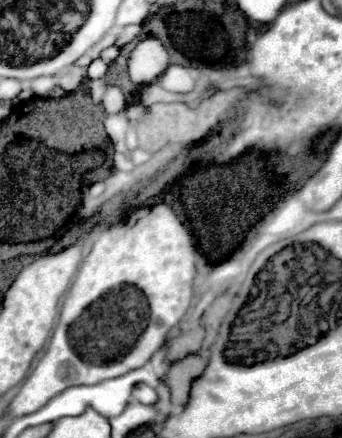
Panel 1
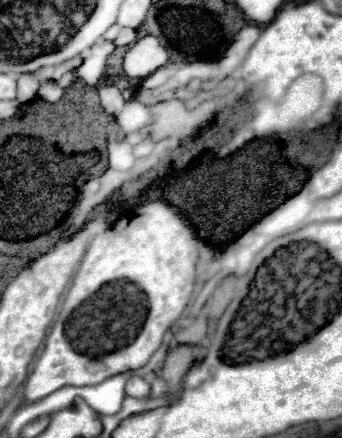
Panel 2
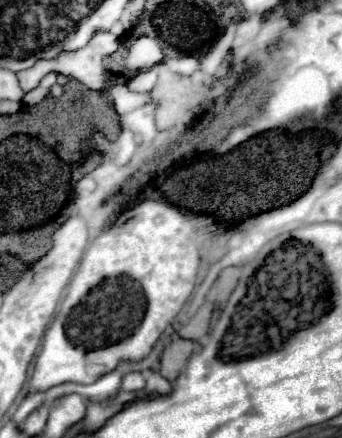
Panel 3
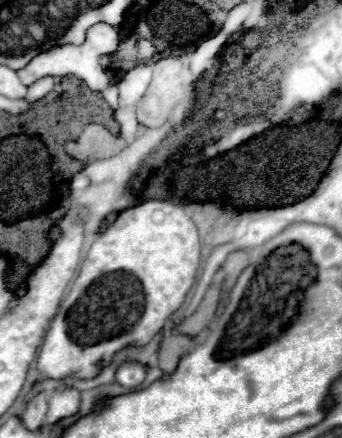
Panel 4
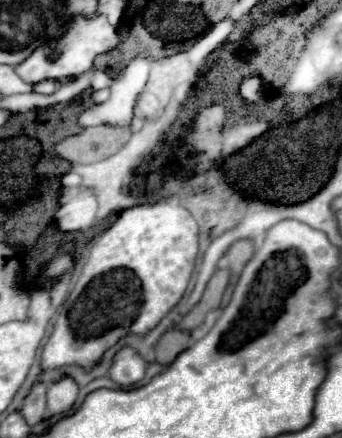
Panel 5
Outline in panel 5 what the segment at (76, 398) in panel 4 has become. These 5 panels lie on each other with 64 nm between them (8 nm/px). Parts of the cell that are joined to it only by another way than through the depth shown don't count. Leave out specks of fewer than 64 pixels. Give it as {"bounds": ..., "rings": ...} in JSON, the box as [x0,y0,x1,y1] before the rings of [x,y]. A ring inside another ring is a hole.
{"bounds":[48,376,78,416],"rings":[[[64,376],[48,388],[48,416],[66,412],[72,408],[78,396],[78,384],[72,376]]]}

